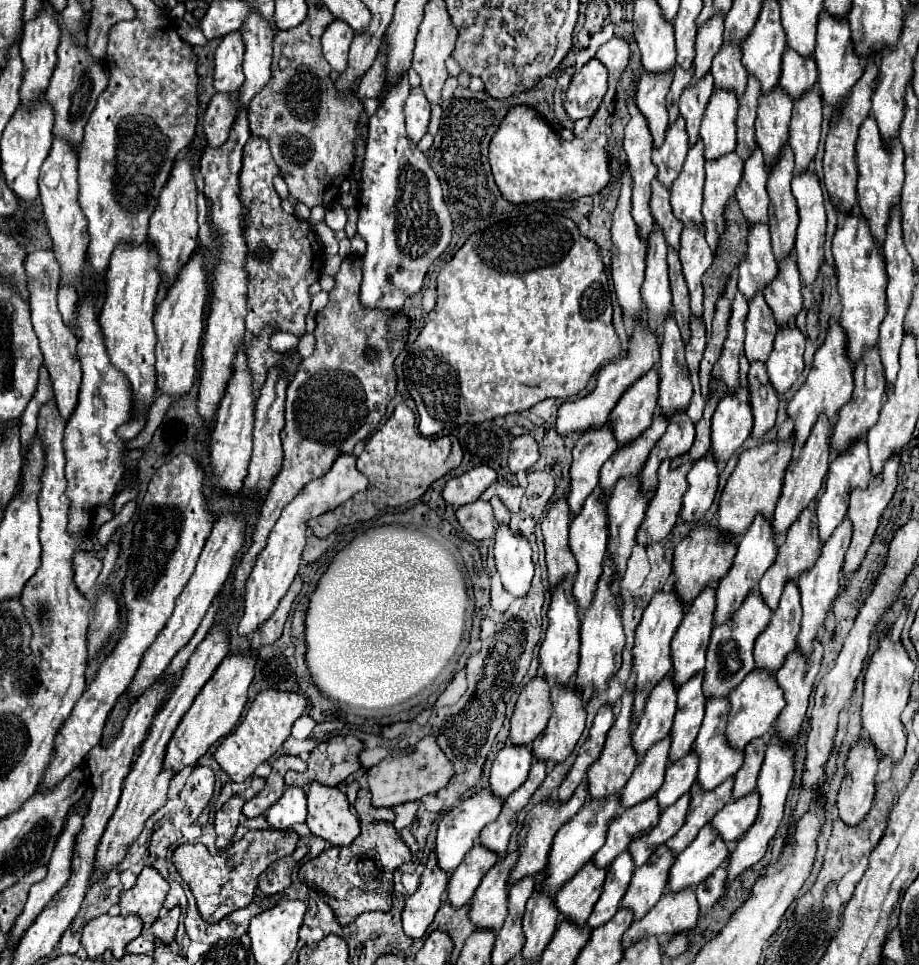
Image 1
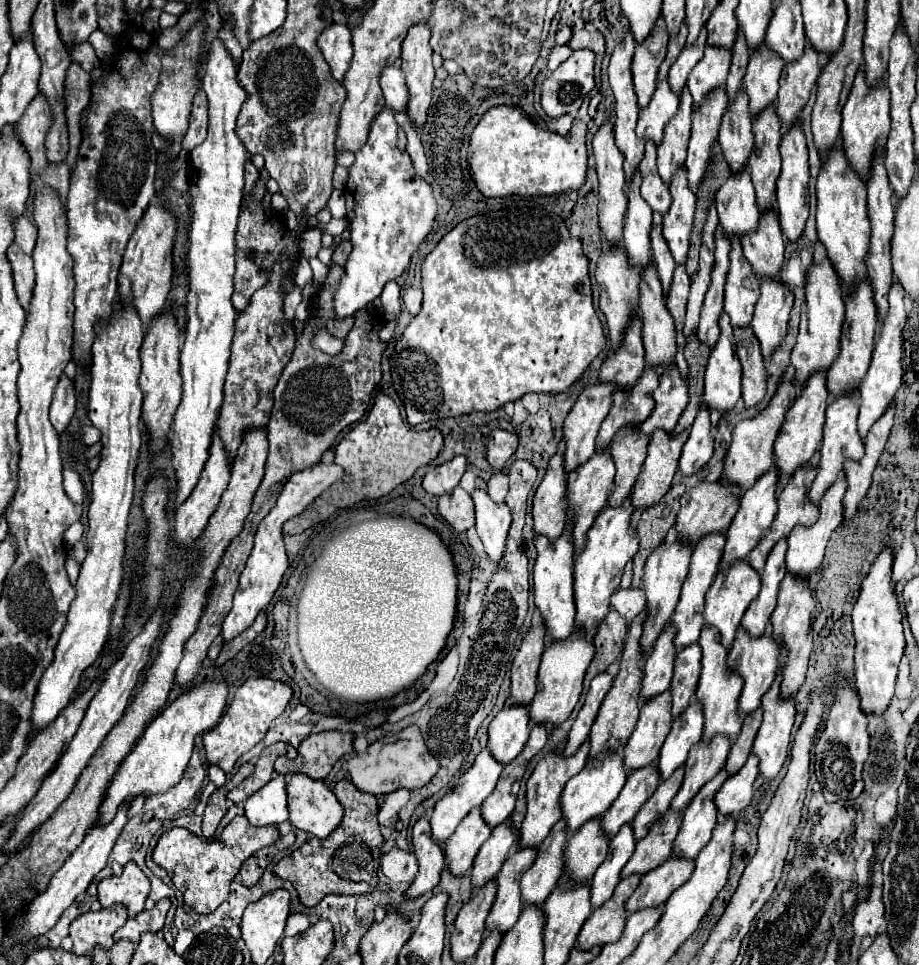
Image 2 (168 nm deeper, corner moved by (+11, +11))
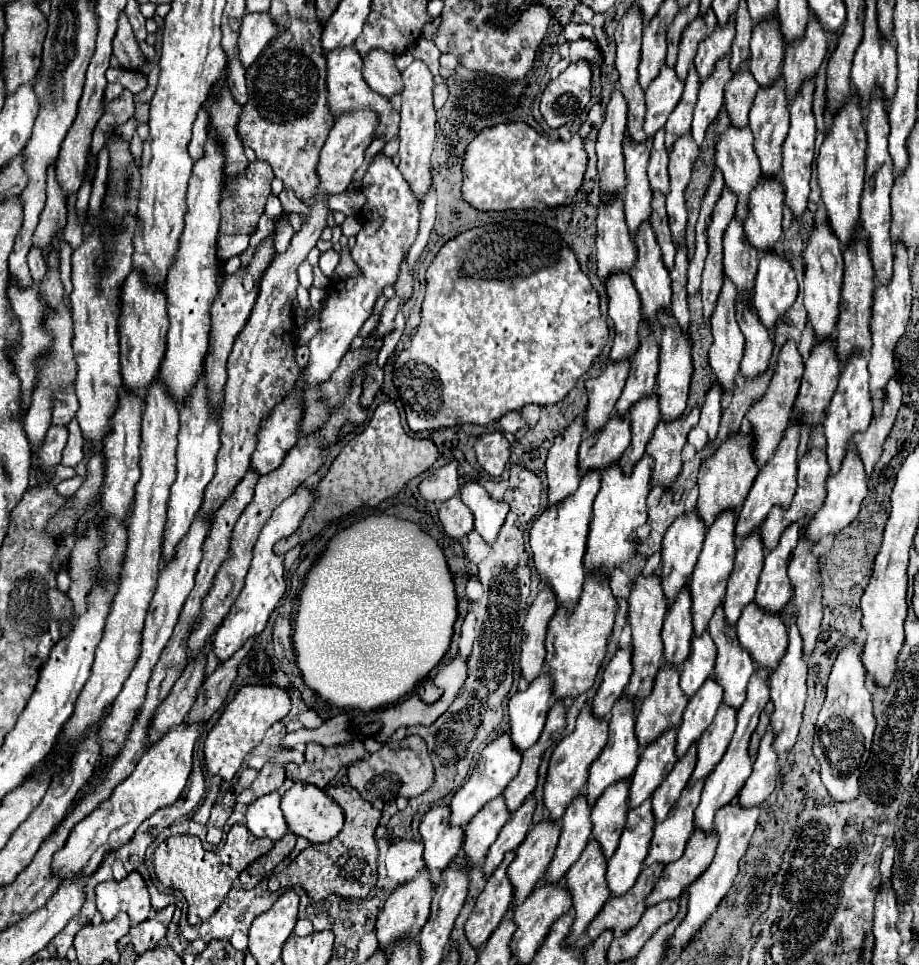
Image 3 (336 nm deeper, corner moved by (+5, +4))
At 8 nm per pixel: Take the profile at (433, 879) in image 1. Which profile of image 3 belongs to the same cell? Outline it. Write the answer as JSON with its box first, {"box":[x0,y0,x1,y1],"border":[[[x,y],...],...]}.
{"box":[420,806,464,876],"border":[[[434,806],[420,822],[420,836],[424,842],[424,864],[436,876],[458,856],[464,842],[464,828],[448,826],[450,808]]]}

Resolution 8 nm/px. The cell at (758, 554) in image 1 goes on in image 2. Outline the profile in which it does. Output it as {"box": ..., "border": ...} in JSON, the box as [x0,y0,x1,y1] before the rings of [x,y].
{"box":[720,467,778,569],"border":[[[772,467],[742,495],[740,509],[734,515],[734,519],[726,531],[726,547],[724,547],[724,555],[722,555],[722,563],[720,563],[722,569],[730,567],[736,559],[746,559],[748,553],[752,551],[752,547],[756,547],[760,537],[768,531],[770,523],[774,521],[774,517],[778,513],[776,489],[778,489],[778,469]]]}

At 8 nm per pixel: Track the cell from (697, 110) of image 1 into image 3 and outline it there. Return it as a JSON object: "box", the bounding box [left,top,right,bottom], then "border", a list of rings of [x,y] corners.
{"box":[676,10,716,80],"border":[[[708,10],[708,14],[704,18],[696,18],[682,34],[682,42],[680,42],[680,52],[678,52],[678,64],[676,64],[676,74],[680,80],[686,80],[686,74],[690,70],[690,66],[694,64],[696,58],[696,50],[698,44],[702,40],[706,40],[714,28],[716,28],[716,14],[712,10]]]}

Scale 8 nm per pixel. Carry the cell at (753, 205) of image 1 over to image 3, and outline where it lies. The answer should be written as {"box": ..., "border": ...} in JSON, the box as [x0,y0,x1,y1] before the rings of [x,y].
{"box":[724,62,760,128],"border":[[[744,62],[740,66],[740,70],[728,82],[726,94],[724,94],[724,106],[726,106],[726,112],[730,114],[730,122],[734,128],[748,126],[750,106],[754,104],[758,88],[760,86],[754,80],[754,76],[750,74],[748,62]]]}

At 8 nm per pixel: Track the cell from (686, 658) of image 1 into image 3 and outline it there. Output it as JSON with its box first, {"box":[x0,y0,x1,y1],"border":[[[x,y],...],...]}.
{"box":[690,512,736,636],"border":[[[724,512],[718,516],[718,522],[708,528],[704,548],[700,552],[698,564],[692,572],[690,578],[690,596],[692,596],[692,618],[694,618],[694,636],[702,634],[708,628],[708,622],[714,614],[714,610],[722,604],[724,590],[726,590],[726,580],[732,572],[734,564],[734,526],[736,526],[736,516],[734,512]]]}

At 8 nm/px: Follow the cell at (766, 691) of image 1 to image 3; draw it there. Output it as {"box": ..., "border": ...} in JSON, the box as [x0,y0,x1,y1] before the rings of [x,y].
{"box":[736,604,788,674],"border":[[[748,604],[736,624],[740,646],[752,656],[756,670],[772,674],[786,654],[788,628],[782,624],[780,614],[766,614],[758,606]]]}

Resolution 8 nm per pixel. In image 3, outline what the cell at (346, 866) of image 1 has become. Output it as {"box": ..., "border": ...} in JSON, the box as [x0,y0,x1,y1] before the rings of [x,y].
{"box":[268,784,380,902],"border":[[[350,784],[330,788],[328,796],[338,802],[346,814],[342,832],[326,844],[310,844],[286,870],[272,874],[268,878],[270,890],[300,886],[306,890],[310,900],[318,902],[330,894],[338,894],[342,898],[364,898],[374,888],[378,878],[378,846],[374,830],[380,820],[380,810],[366,802]]]}

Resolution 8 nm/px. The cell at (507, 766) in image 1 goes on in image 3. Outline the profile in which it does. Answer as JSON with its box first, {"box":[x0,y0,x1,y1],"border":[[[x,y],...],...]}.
{"box":[510,674,552,752],"border":[[[540,674],[524,692],[510,698],[510,738],[516,750],[524,752],[538,742],[550,710],[550,700],[552,686],[546,674]]]}

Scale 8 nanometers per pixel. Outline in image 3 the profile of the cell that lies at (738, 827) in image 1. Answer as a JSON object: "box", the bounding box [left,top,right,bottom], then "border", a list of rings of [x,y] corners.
{"box":[738,730,778,808],"border":[[[768,730],[762,736],[760,748],[758,748],[758,758],[754,762],[754,770],[738,794],[740,806],[746,806],[746,808],[760,806],[772,794],[772,790],[776,786],[776,776],[778,776],[776,760],[778,760],[778,756],[772,750],[772,740],[774,740],[774,734],[772,734],[772,730]]]}

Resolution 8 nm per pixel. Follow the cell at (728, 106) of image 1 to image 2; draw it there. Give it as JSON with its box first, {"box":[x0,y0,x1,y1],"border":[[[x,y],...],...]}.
{"box":[688,45,730,105],"border":[[[706,45],[704,57],[696,63],[692,73],[688,75],[688,87],[694,97],[694,103],[698,105],[704,101],[706,93],[710,93],[714,87],[726,83],[728,67],[730,67],[730,53],[726,47]]]}

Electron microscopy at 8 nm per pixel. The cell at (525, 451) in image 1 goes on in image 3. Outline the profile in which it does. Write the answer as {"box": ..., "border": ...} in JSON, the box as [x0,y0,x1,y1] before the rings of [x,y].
{"box":[476,432,512,478],"border":[[[492,432],[492,434],[484,434],[476,440],[476,458],[480,462],[480,466],[494,478],[498,478],[512,454],[512,446],[510,442],[504,438],[504,434],[500,432]]]}

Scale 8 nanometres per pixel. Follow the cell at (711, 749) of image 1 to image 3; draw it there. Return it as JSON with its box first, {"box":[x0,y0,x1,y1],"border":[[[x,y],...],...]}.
{"box":[708,606,754,710],"border":[[[722,606],[716,608],[708,624],[708,634],[718,648],[714,680],[724,688],[724,704],[738,710],[746,700],[746,688],[754,672],[752,658],[746,650],[740,648],[734,628],[726,626]]]}

